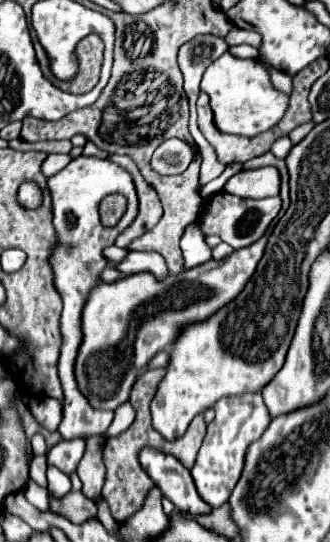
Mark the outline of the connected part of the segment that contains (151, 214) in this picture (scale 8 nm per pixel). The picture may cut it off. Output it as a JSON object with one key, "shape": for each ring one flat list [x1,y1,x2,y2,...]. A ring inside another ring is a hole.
{"shape":[[86,142,84,146,84,156,96,156,96,158,108,158,116,164,120,164,124,170,128,170,134,178,134,184,136,184,136,192,138,192,138,200,140,200,140,212,138,212,138,218,132,222,130,228,126,228,126,232,122,232,118,236,118,242,116,246,128,250,130,242,140,238,142,234,146,234,148,230,152,230,158,220,162,218,164,210,162,210,162,204,160,204,160,198,158,198,158,192,142,178,140,170,136,168,136,164,132,162,130,156,120,156,120,154,106,154,104,150,100,150,96,144,92,142]]}

